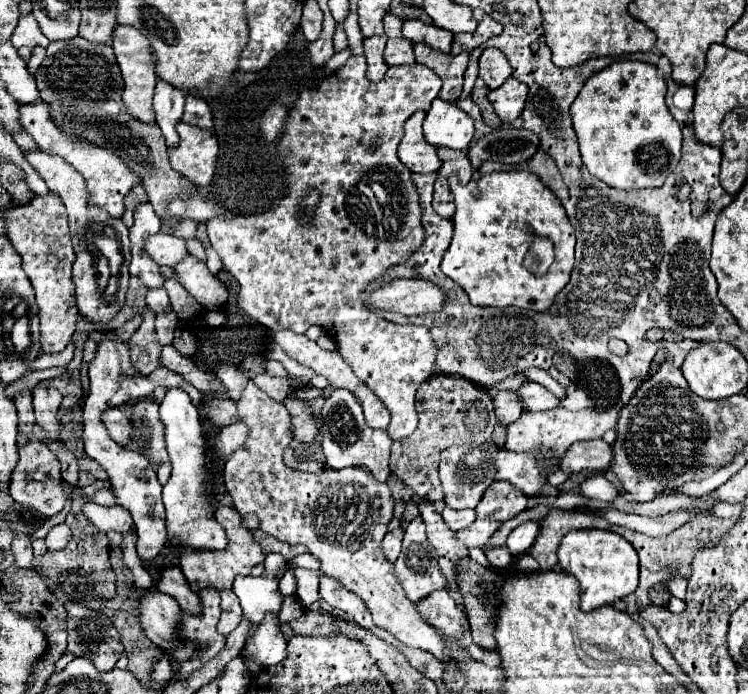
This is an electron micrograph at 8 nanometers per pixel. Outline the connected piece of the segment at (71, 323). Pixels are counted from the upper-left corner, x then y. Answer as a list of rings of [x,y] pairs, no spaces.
[[[53,193],[35,197],[23,207],[11,207],[7,211],[7,235],[23,257],[23,269],[29,275],[41,319],[41,349],[43,353],[59,353],[71,341],[79,309],[75,303],[75,283],[71,281],[71,267],[75,253],[67,227],[67,213],[61,199]]]

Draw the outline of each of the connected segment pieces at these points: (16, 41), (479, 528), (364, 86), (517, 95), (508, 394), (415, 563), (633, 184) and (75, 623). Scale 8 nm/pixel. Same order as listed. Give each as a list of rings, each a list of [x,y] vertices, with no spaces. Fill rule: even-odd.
[[[29,13],[29,15],[23,15],[19,17],[19,23],[11,35],[11,43],[15,49],[27,45],[27,47],[47,47],[49,45],[49,39],[41,33],[41,27],[37,23],[37,19]]]
[[[495,481],[477,505],[477,521],[459,533],[467,547],[483,547],[507,521],[527,509],[527,495],[509,481]]]
[[[351,55],[347,59],[347,63],[343,67],[339,67],[331,77],[327,77],[319,87],[315,89],[309,89],[309,91],[303,91],[301,97],[295,101],[289,117],[287,117],[287,125],[285,125],[285,135],[279,143],[279,153],[283,157],[283,165],[287,169],[287,179],[289,179],[289,193],[287,197],[279,203],[279,207],[267,211],[267,213],[261,213],[261,215],[237,215],[233,219],[211,219],[207,223],[207,235],[211,239],[211,245],[213,249],[219,253],[225,269],[237,279],[241,291],[239,291],[239,307],[253,319],[257,321],[259,325],[267,327],[269,331],[283,331],[283,329],[291,329],[295,333],[305,333],[311,325],[319,325],[323,327],[331,339],[337,343],[337,349],[341,351],[341,355],[345,355],[345,359],[349,361],[349,365],[353,367],[355,375],[359,379],[363,379],[369,389],[375,391],[377,397],[381,397],[381,401],[389,407],[391,411],[391,423],[387,427],[389,435],[393,435],[395,441],[399,439],[405,439],[409,437],[415,427],[417,427],[417,411],[415,411],[415,393],[419,389],[419,385],[429,379],[433,375],[433,359],[437,357],[437,347],[433,343],[433,339],[429,339],[429,331],[425,331],[425,327],[417,327],[417,325],[397,325],[397,323],[391,323],[391,321],[385,321],[381,319],[375,311],[371,311],[369,307],[365,307],[365,303],[359,299],[359,293],[373,281],[377,279],[379,275],[383,275],[389,267],[401,263],[401,259],[407,259],[417,247],[419,243],[423,241],[423,227],[421,227],[421,205],[419,205],[419,195],[417,195],[417,189],[411,181],[411,171],[399,161],[397,157],[397,147],[403,139],[403,125],[405,121],[415,113],[415,111],[427,111],[431,107],[431,101],[437,97],[439,89],[441,89],[441,79],[425,65],[419,65],[419,63],[413,63],[413,65],[395,65],[395,67],[389,67],[389,71],[385,73],[385,77],[379,81],[379,83],[373,83],[365,77],[365,71],[367,71],[367,63],[365,63],[365,57],[357,57],[357,55]],[[309,187],[315,187],[319,189],[321,193],[321,201],[319,201],[319,207],[315,211],[315,217],[311,221],[311,227],[303,227],[299,223],[299,207],[305,207],[305,195],[307,195],[307,189]]]
[[[513,77],[507,79],[505,85],[489,93],[489,101],[493,103],[493,109],[497,111],[503,123],[513,123],[521,115],[525,99],[527,99],[527,85]]]
[[[499,391],[495,395],[495,399],[493,399],[495,413],[497,413],[501,423],[509,425],[509,423],[513,423],[521,415],[521,407],[523,405],[517,399],[519,399],[517,391]]]
[[[415,517],[407,529],[405,529],[405,537],[403,537],[403,549],[399,553],[399,559],[395,561],[395,575],[399,577],[405,593],[409,595],[411,601],[421,601],[425,597],[429,597],[433,591],[439,589],[447,589],[447,581],[439,569],[437,563],[437,551],[431,545],[431,541],[427,539],[427,531],[425,531],[425,521],[421,517]]]
[[[615,61],[587,79],[583,91],[573,101],[571,117],[573,129],[579,137],[583,165],[591,175],[621,191],[661,187],[665,183],[667,175],[677,167],[681,159],[681,125],[669,113],[665,105],[665,93],[667,85],[665,79],[659,77],[657,67],[643,61]]]
[[[65,603],[65,609],[67,609],[67,633],[69,633],[67,651],[73,653],[75,657],[91,659],[99,671],[113,669],[117,659],[123,653],[123,643],[119,639],[117,629],[111,623],[111,619],[99,611],[91,611],[87,607],[81,607],[79,603]]]

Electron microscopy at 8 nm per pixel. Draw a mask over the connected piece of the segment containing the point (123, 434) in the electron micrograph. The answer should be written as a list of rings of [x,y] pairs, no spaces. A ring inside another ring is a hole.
[[[123,407],[107,409],[105,413],[101,413],[101,421],[107,427],[107,431],[109,431],[109,435],[111,435],[113,441],[117,441],[121,447],[125,447],[129,443],[131,425],[129,425],[127,411]]]

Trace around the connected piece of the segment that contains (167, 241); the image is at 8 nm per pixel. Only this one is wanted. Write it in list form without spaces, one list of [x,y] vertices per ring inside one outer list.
[[[159,233],[147,239],[145,243],[145,251],[159,263],[159,265],[177,265],[179,261],[183,261],[185,257],[189,257],[185,239],[179,239],[175,235],[169,233]]]

